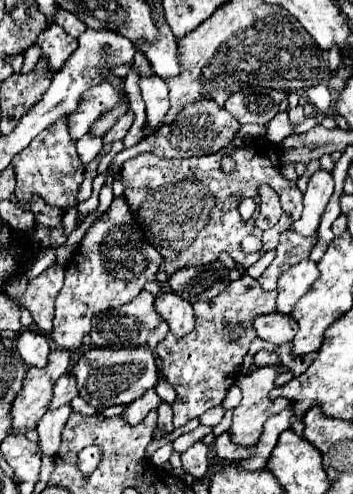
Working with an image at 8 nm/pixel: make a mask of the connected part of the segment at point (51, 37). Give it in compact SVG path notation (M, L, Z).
M50 24L42 36L38 36L36 46L42 48L42 56L50 58L50 70L58 70L78 48L78 40L66 34L60 26Z

